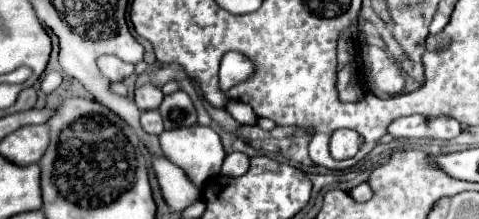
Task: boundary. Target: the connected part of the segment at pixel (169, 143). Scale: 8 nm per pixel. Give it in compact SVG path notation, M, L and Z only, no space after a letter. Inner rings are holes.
M193 125L193 127L185 127L185 129L173 129L173 131L163 131L159 135L161 139L161 149L165 151L165 157L179 165L187 175L189 179L195 183L195 185L203 185L209 177L217 175L219 169L221 169L221 163L225 159L225 151L223 151L223 145L221 145L221 139L219 135L211 129L211 127L205 127L205 125Z

